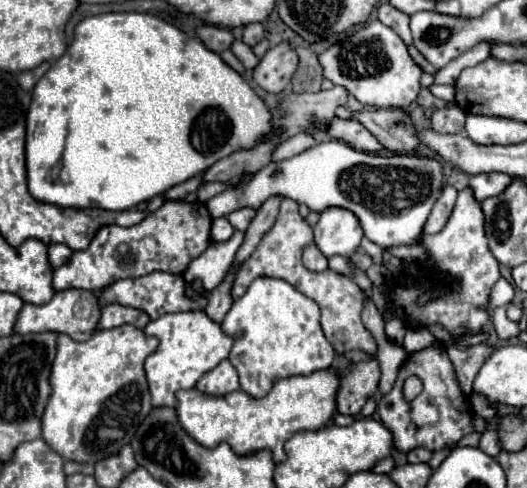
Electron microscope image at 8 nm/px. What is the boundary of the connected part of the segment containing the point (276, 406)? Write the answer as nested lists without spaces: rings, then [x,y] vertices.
[[[325,369],[325,371],[315,371],[313,375],[307,375],[307,377],[295,375],[295,377],[279,379],[263,399],[253,399],[243,391],[233,391],[223,397],[211,397],[197,389],[187,389],[187,391],[181,389],[175,393],[175,397],[177,397],[175,415],[177,415],[181,429],[191,439],[195,439],[199,445],[203,445],[207,449],[215,449],[221,443],[227,443],[237,455],[251,455],[251,453],[267,449],[267,451],[271,451],[275,463],[283,463],[285,461],[283,443],[291,435],[295,435],[297,431],[315,431],[317,427],[327,425],[327,421],[335,413],[335,403],[333,403],[335,393],[337,393],[337,375],[331,369]]]

